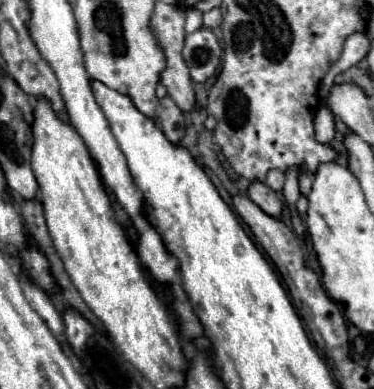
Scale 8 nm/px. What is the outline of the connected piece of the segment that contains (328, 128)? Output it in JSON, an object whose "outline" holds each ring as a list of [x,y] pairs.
{"outline":[[[325,105],[315,115],[315,135],[319,143],[331,143],[335,137],[335,117]]]}

